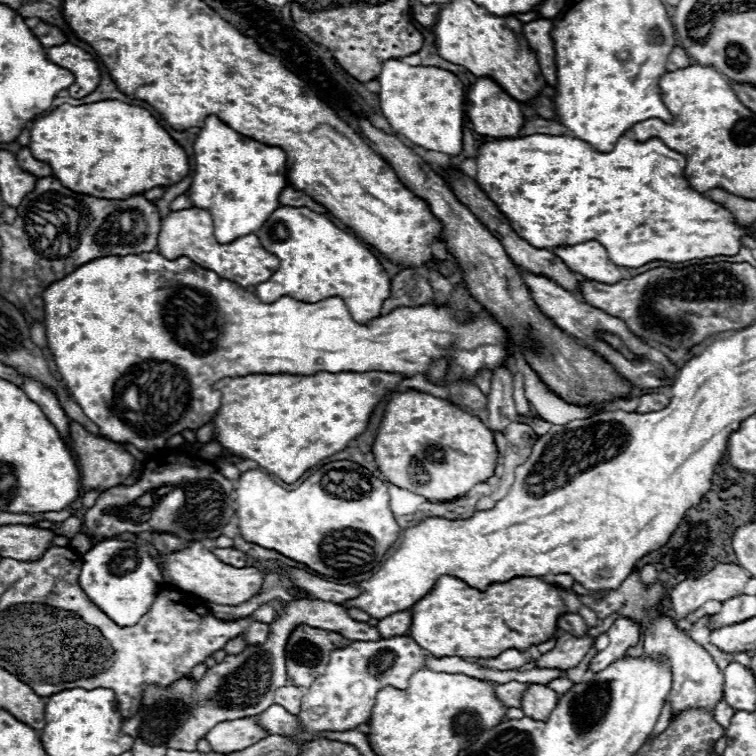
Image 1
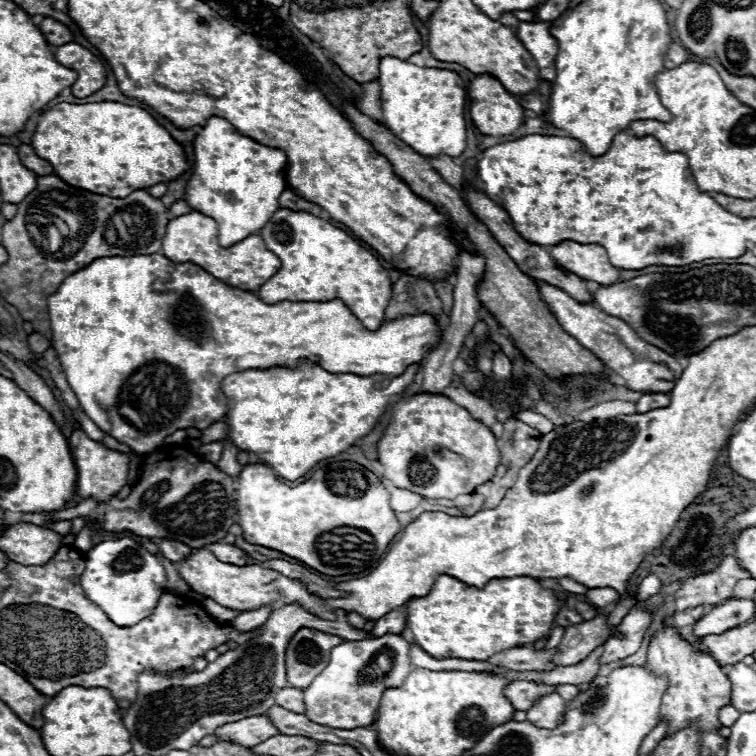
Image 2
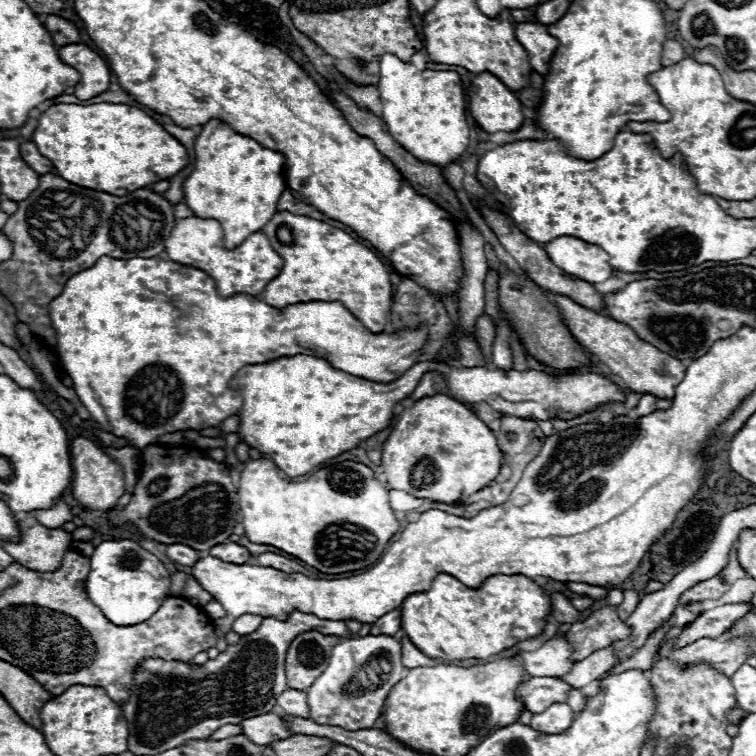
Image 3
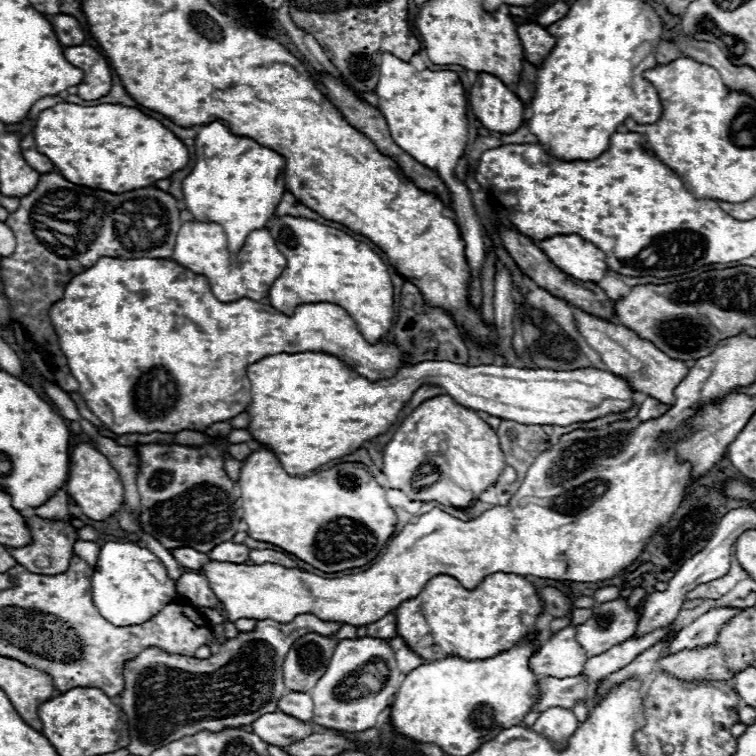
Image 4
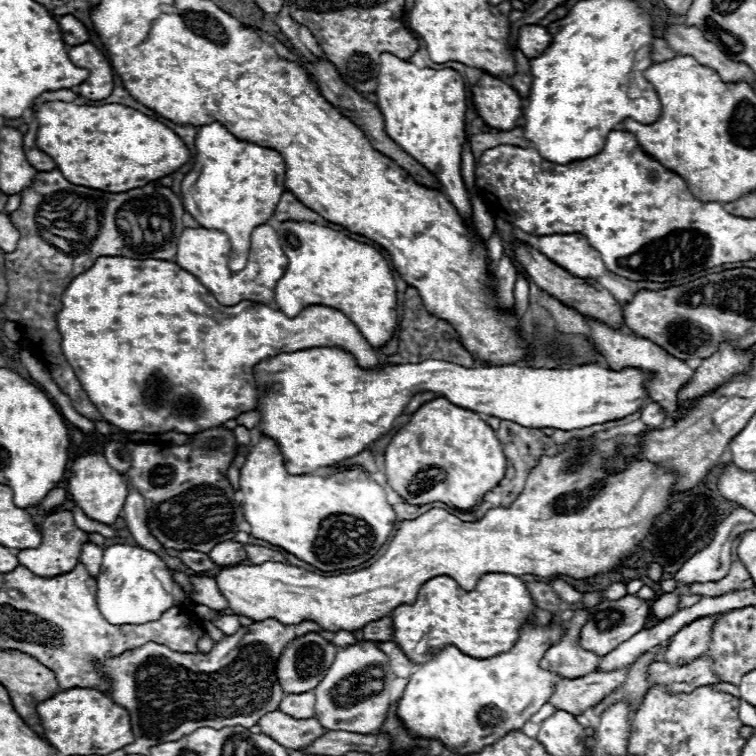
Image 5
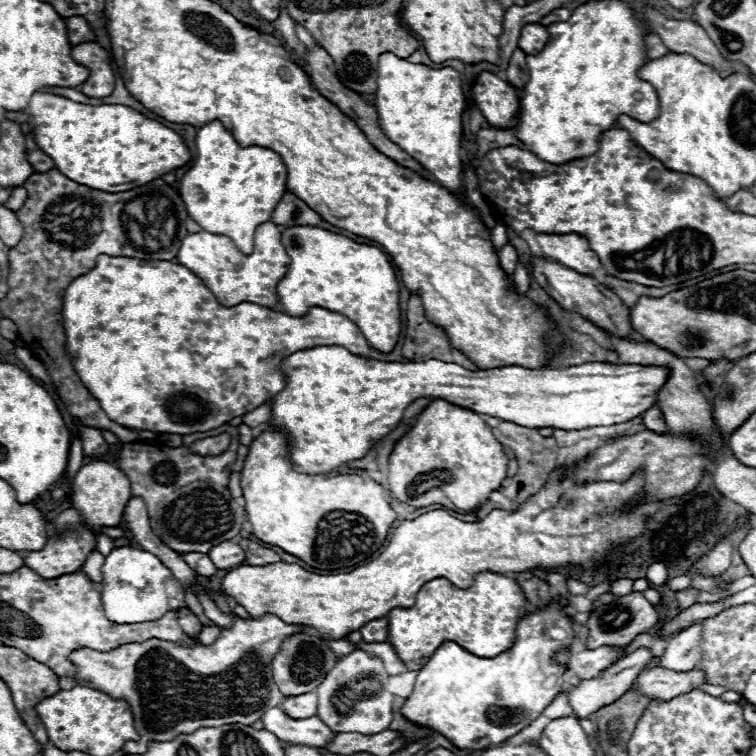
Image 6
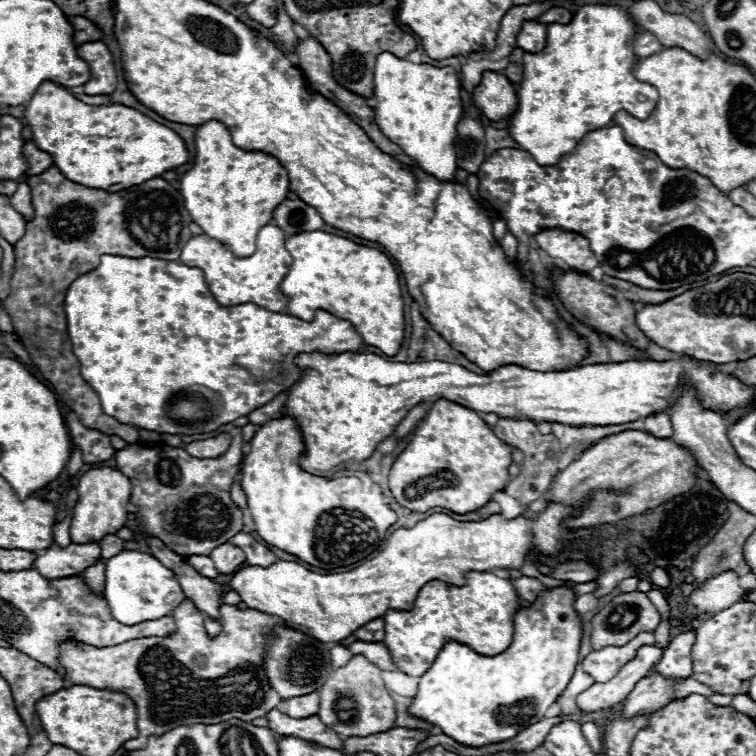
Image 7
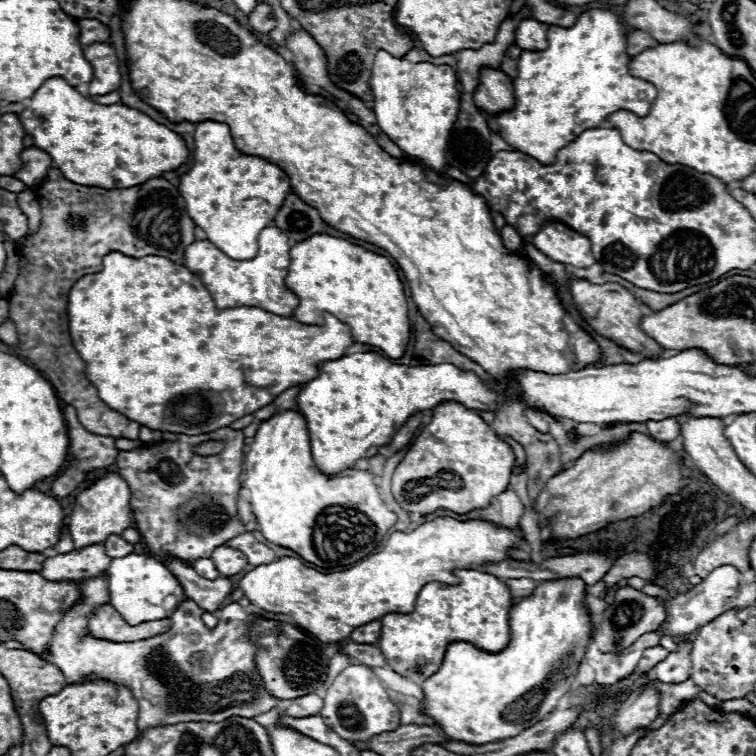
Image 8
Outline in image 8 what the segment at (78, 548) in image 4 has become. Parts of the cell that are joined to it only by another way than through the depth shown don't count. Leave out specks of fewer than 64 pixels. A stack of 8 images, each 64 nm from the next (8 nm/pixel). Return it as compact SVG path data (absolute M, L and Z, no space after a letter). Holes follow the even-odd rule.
M90 578L86 582L80 582L82 590L82 600L74 604L72 608L66 610L64 618L60 624L54 628L52 642L50 642L50 654L48 660L56 664L66 682L80 682L88 674L98 674L104 680L116 682L116 684L126 684L130 686L134 698L138 700L140 712L138 712L138 730L142 732L148 726L166 726L166 724L176 724L176 722L220 722L230 716L244 716L244 718L254 718L262 712L268 712L278 704L274 696L270 696L262 684L260 674L256 672L254 666L254 654L256 646L248 640L246 630L250 622L258 614L248 614L232 602L230 606L222 608L222 620L216 624L216 628L208 628L202 622L202 608L192 602L184 600L176 612L170 616L172 626L164 634L152 636L148 640L138 640L138 642L110 642L104 638L94 638L88 632L88 620L94 616L94 610L102 604L108 602L108 580L106 578Z

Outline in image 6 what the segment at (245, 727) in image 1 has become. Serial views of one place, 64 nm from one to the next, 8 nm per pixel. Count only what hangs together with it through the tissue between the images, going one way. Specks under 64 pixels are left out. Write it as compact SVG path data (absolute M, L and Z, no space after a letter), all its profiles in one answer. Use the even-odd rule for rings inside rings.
M278 706L268 710L268 714L262 716L264 728L276 738L280 738L286 744L306 744L306 746L324 746L332 742L332 730L318 718L290 718L286 716Z

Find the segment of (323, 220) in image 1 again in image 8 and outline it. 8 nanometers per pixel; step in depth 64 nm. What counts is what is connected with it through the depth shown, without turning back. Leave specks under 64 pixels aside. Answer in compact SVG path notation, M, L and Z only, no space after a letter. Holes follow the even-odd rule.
M314 234L290 250L292 262L288 266L286 276L286 288L294 290L294 294L300 298L300 306L294 312L294 318L304 324L324 324L324 314L332 314L338 320L346 322L350 326L354 342L360 344L372 344L388 358L402 358L410 340L410 320L408 320L408 302L404 294L404 286L398 278L396 268L390 264L388 258L372 254L356 244L350 244L342 238L334 238L328 234Z

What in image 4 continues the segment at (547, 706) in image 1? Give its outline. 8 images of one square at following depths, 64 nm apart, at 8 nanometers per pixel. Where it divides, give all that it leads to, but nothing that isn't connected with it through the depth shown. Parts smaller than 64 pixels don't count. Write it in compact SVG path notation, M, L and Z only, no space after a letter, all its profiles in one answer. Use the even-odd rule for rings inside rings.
M548 708L546 712L542 712L542 716L536 720L534 730L552 740L556 750L564 750L568 746L570 736L576 732L578 728L578 720L574 716L572 710L564 710L564 708Z

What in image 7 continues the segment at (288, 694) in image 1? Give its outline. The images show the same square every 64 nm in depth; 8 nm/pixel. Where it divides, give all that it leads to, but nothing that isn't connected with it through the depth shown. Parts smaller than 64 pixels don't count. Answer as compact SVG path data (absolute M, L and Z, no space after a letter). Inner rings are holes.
M312 692L312 694L304 694L304 696L296 696L296 698L284 699L277 709L292 718L308 718L308 716L318 714L320 696L316 692Z

